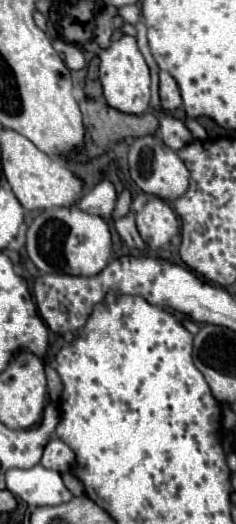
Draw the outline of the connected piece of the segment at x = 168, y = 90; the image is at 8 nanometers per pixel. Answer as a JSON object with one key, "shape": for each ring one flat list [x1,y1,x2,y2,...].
{"shape":[[160,72,160,100,162,100,162,108,168,110,168,112,182,106,180,88,168,72]]}

